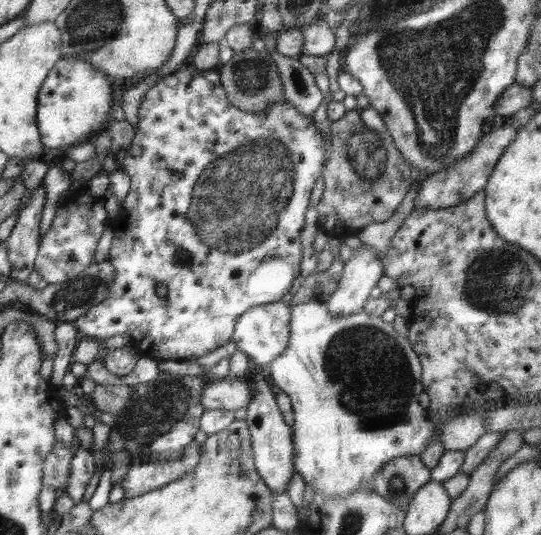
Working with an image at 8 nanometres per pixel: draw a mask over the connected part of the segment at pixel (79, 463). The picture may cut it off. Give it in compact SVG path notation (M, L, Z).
M77 445L71 458L71 471L63 494L70 496L75 504L82 502L84 491L94 471L94 456L87 449Z

